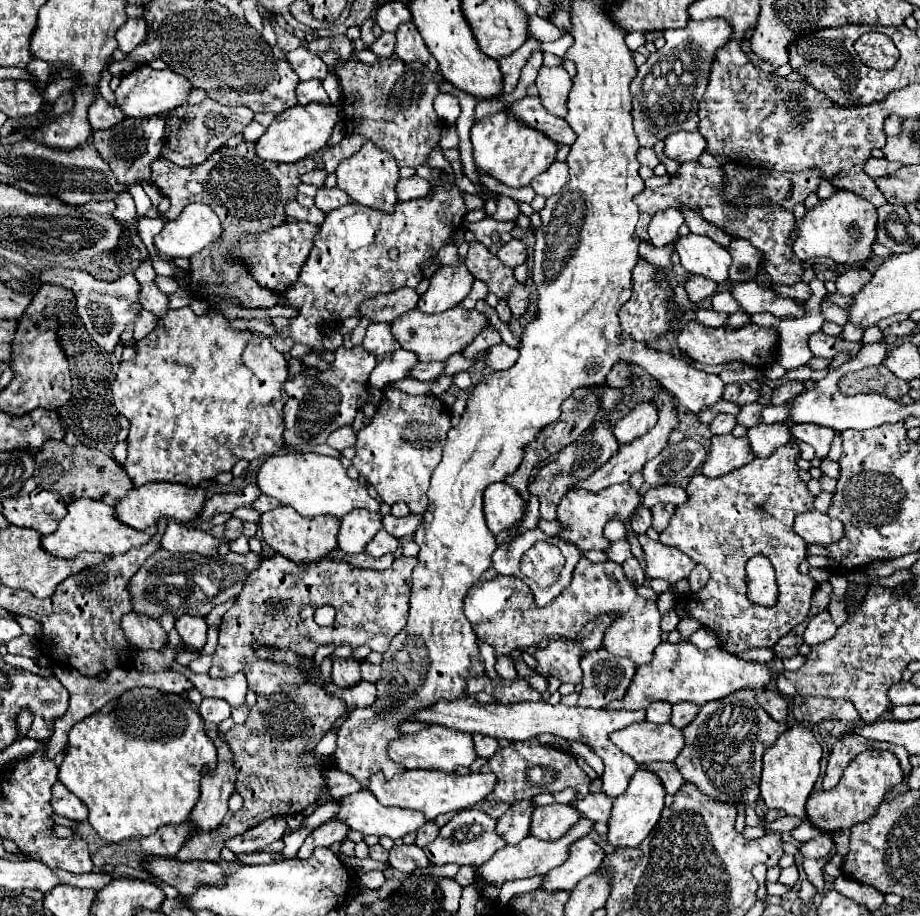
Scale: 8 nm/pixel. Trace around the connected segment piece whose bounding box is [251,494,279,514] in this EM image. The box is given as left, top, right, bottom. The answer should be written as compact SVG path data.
M261 494L255 502L253 502L253 510L257 510L257 512L267 512L267 510L273 510L273 508L277 508L279 506L279 502L275 500L275 498L271 498L271 496L265 496L265 494Z

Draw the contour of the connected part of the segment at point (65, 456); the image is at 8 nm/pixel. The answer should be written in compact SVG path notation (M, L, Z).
M53 438L47 440L43 448L35 454L33 478L37 480L37 486L59 492L67 504L79 498L91 498L115 506L115 502L119 502L119 498L123 498L123 494L127 494L127 490L133 486L127 472L107 454L91 450L83 444L67 446L63 440L53 440Z

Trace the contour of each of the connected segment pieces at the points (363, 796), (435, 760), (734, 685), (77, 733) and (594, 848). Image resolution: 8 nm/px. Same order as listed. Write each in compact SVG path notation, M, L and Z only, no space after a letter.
M359 790L355 794L343 796L339 800L335 800L339 804L339 810L335 814L335 820L341 820L343 824L349 826L349 830L357 830L363 836L367 834L375 834L375 836L389 836L393 840L401 840L407 832L415 832L423 826L425 818L423 814L415 812L415 810L403 810L403 808L389 808L389 806L381 806L379 800L369 792L369 790Z
M427 726L415 734L403 734L403 738L397 738L389 742L387 756L401 764L403 768L425 768L425 770L443 770L443 772L455 772L457 766L469 766L475 762L475 750L471 746L471 736L467 732L451 730L447 726Z
M661 642L655 652L653 660L649 664L637 666L635 676L627 688L627 694L619 702L607 704L607 710L639 710L647 708L651 702L663 700L669 704L679 704L679 702L695 702L703 706L705 702L719 700L729 692L741 690L741 688L765 688L771 680L771 670L765 664L757 662L745 662L729 652L725 652L721 646L709 648L709 650L699 650L691 642Z
M131 688L127 692L123 692L119 698L113 698L111 702L107 702L99 712L87 716L85 720L81 720L79 724L75 724L69 732L69 742L65 748L65 758L63 764L59 766L59 782L63 782L77 798L81 798L87 808L89 808L89 824L97 830L97 834L107 840L107 842L121 842L125 838L133 838L133 836L151 836L159 826L165 824L179 824L185 822L189 818L189 812L193 810L195 802L199 800L199 780L201 780L201 768L209 766L211 770L215 768L217 762L217 750L215 744L211 742L211 738L205 734L203 728L203 718L191 708L191 702L187 698L183 698L181 694L169 694L169 692L161 692L157 688Z
M583 836L569 846L569 858L549 874L545 874L539 888L543 890L571 890L579 880L593 874L603 860L603 848L591 838Z

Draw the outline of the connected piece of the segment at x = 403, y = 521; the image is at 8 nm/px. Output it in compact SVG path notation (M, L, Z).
M391 514L383 516L383 528L391 536L397 536L397 538L413 534L421 524L423 524L423 516L421 514L407 514L405 518L395 518Z

